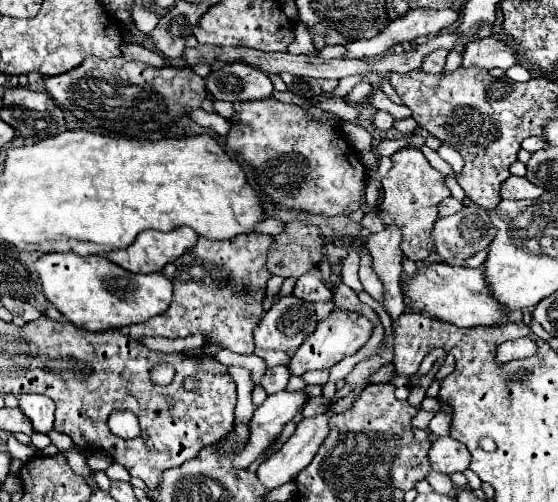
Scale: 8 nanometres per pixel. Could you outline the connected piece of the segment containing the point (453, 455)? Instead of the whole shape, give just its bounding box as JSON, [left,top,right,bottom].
[429,436,471,474]

